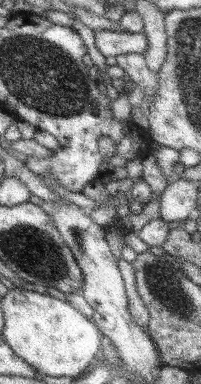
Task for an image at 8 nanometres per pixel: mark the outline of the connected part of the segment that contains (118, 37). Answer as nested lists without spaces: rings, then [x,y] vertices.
[[[98,30],[95,32],[95,44],[104,57],[118,55],[145,54],[148,49],[146,34]]]

